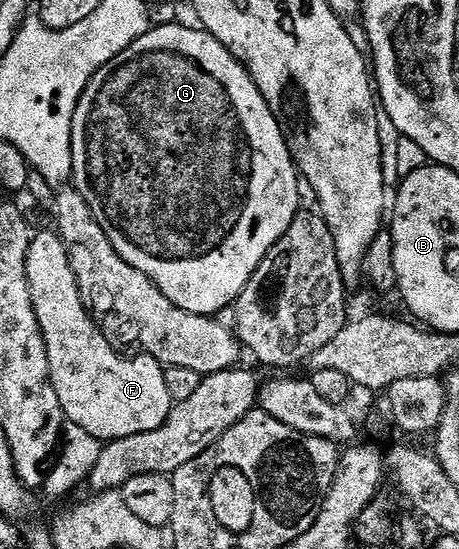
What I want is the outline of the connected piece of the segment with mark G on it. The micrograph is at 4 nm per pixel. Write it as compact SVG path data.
M170 23L167 27L151 26L128 49L121 51L112 61L108 61L90 79L90 84L78 98L78 104L72 117L72 186L78 190L80 197L88 201L88 209L92 209L92 218L104 229L108 241L116 249L132 269L140 269L144 277L148 277L158 286L160 293L172 301L180 309L197 315L217 316L237 300L246 287L246 283L254 275L263 257L284 237L288 225L298 215L298 183L300 172L296 166L295 156L290 155L290 147L286 144L286 135L274 116L275 108L260 93L260 89L252 81L243 63L238 63L216 37L207 31L194 27L181 27L178 23Z

